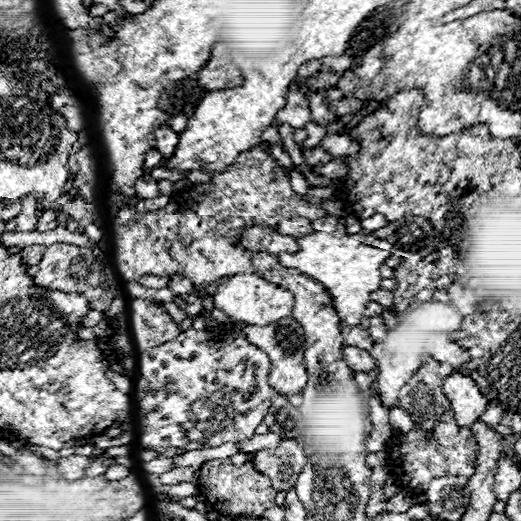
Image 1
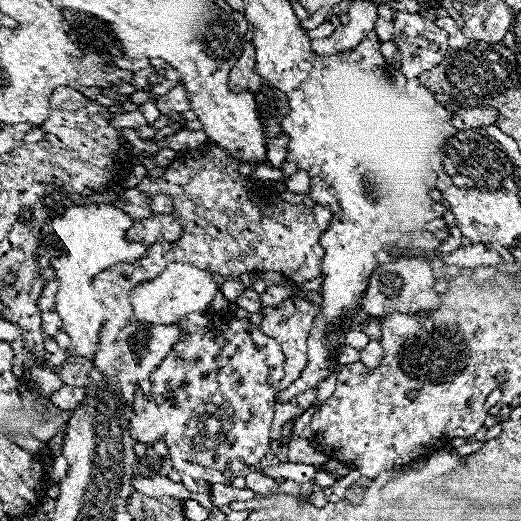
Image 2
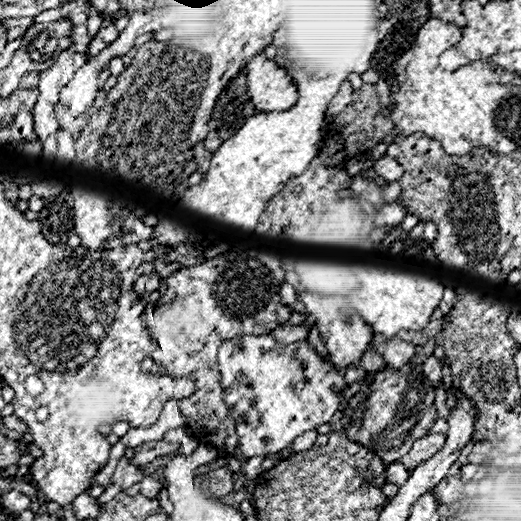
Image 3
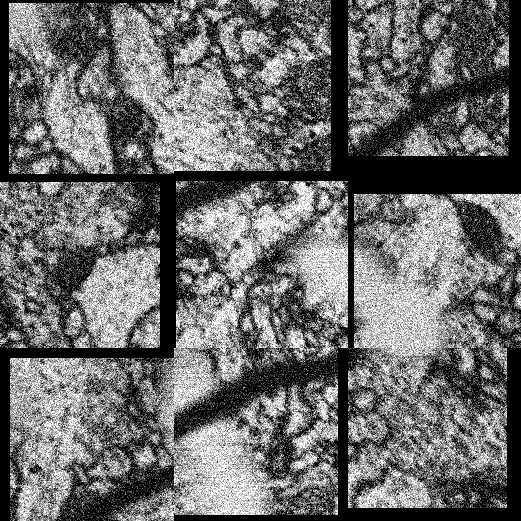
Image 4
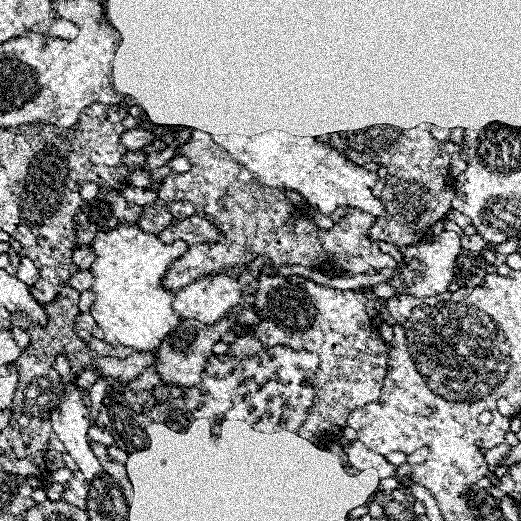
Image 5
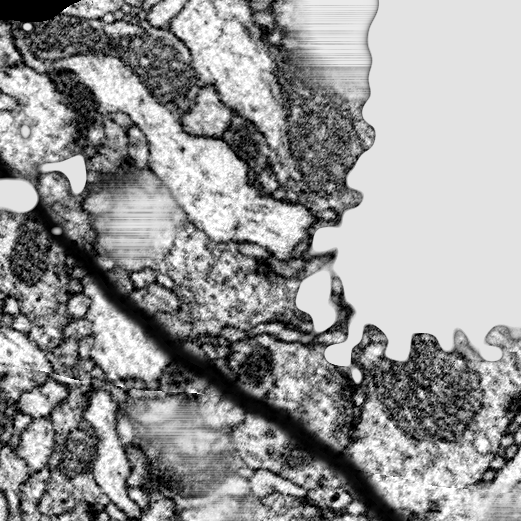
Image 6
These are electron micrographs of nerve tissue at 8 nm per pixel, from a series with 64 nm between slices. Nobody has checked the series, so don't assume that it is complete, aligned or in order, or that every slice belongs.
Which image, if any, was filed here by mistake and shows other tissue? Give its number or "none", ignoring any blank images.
none

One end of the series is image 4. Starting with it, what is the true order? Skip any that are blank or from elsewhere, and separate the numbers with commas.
4, 2, 1, 6, 5, 3

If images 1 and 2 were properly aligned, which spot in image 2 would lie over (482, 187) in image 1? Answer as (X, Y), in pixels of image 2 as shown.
(8, 187)

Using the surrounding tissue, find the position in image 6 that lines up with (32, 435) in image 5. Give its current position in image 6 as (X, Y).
(72, 491)

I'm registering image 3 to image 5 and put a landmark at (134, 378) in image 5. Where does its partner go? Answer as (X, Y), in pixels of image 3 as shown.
(397, 364)

